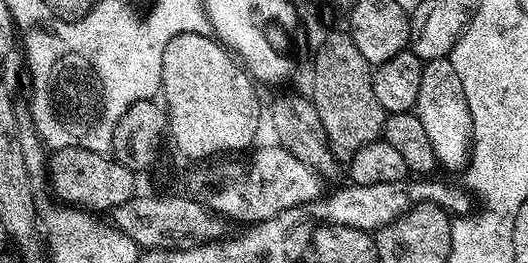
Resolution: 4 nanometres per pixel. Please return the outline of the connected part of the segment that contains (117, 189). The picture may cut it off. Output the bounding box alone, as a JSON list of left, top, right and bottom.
[50,147,136,212]

